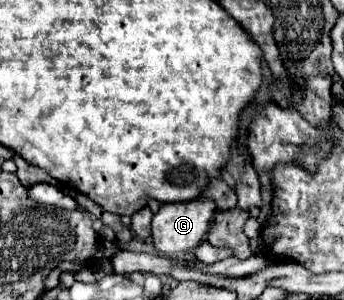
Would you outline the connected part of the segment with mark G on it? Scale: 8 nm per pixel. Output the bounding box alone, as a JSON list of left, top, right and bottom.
[153,199,215,257]

